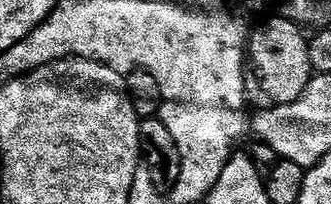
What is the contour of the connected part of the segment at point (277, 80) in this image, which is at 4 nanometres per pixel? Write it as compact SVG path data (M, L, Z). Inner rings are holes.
M272 16L256 31L250 34L250 66L256 69L256 78L260 81L260 90L269 99L269 103L281 106L290 104L306 92L314 77L308 51L308 38L297 23L283 16Z

